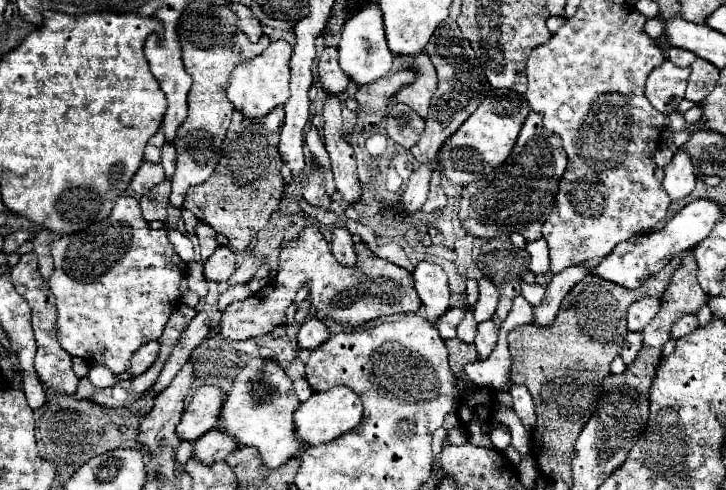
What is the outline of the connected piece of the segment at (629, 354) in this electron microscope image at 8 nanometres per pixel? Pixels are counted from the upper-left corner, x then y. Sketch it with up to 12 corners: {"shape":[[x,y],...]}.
{"shape":[[628,332],[622,346],[624,364],[632,364],[642,348],[642,334]]}

